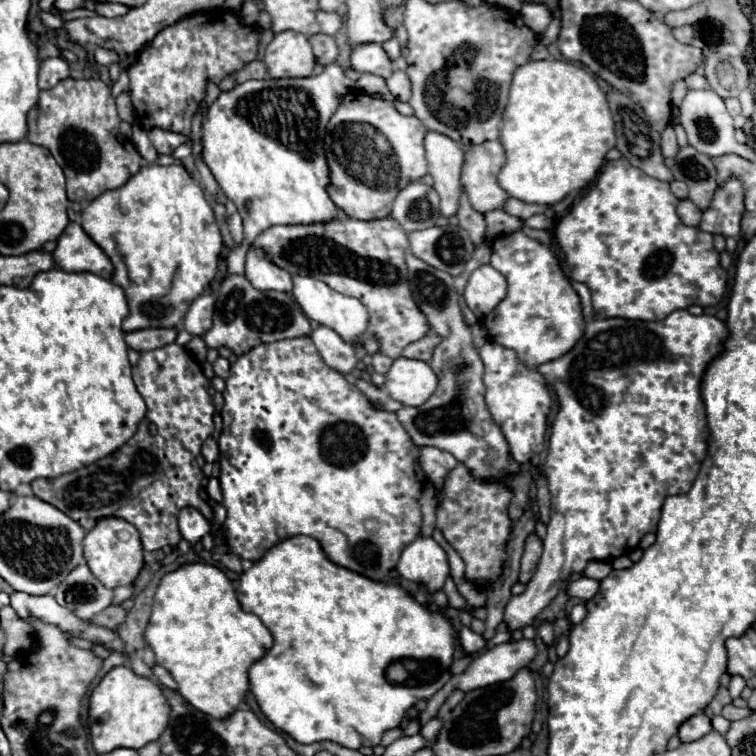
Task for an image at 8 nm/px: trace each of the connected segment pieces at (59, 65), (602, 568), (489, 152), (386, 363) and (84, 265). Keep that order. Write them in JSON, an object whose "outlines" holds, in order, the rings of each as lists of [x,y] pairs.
{"outlines":[[[[52,57],[52,59],[44,59],[40,63],[40,73],[38,73],[38,87],[40,89],[48,89],[54,87],[58,81],[68,79],[70,77],[70,67],[62,57]]],[[[590,561],[588,567],[584,569],[584,575],[590,579],[604,579],[612,571],[612,565],[608,561]]],[[[484,141],[466,149],[462,185],[476,211],[500,209],[508,201],[508,193],[498,185],[498,173],[504,163],[506,153],[500,141]]],[[[374,353],[374,355],[372,355],[372,367],[374,367],[376,373],[386,375],[388,369],[392,367],[392,363],[394,363],[394,359],[388,357],[388,355],[384,355],[384,353]]],[[[68,223],[52,255],[58,267],[68,271],[90,271],[104,279],[112,279],[114,275],[110,257],[86,235],[80,223]]]]}

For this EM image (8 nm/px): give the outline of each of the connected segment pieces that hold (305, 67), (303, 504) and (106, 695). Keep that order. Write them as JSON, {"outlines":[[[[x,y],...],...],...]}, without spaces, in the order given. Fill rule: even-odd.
{"outlines":[[[[282,31],[274,35],[266,47],[264,63],[270,77],[310,77],[316,65],[310,41],[296,31]]],[[[296,337],[296,339],[282,339],[282,341],[274,341],[274,343],[264,343],[264,345],[258,345],[256,349],[250,349],[242,357],[238,357],[238,361],[230,369],[230,377],[226,379],[222,419],[224,419],[224,429],[218,437],[218,445],[220,445],[220,469],[222,469],[220,471],[220,487],[224,493],[222,503],[228,511],[228,517],[224,523],[224,535],[226,535],[228,549],[232,553],[236,553],[240,559],[258,561],[274,545],[278,545],[294,535],[310,535],[320,541],[328,559],[334,561],[336,565],[342,565],[342,567],[352,569],[356,573],[362,573],[370,579],[384,581],[388,577],[388,571],[392,571],[396,567],[402,551],[412,541],[418,539],[420,525],[422,525],[422,513],[420,513],[418,499],[420,499],[420,493],[422,493],[422,487],[426,481],[426,475],[420,467],[420,447],[414,445],[414,441],[408,437],[408,431],[398,421],[396,413],[376,409],[370,403],[370,399],[356,385],[348,383],[342,373],[328,367],[322,361],[322,357],[310,337]],[[366,519],[378,521],[376,533],[366,531],[366,525],[364,525]]],[[[128,665],[114,667],[90,695],[90,739],[96,753],[108,753],[116,747],[140,749],[156,741],[168,725],[168,697],[152,679],[134,673]]]]}

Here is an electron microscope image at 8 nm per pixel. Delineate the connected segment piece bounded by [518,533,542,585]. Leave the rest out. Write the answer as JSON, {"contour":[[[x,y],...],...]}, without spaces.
{"contour":[[[532,533],[528,539],[526,539],[526,547],[524,547],[524,555],[522,555],[522,563],[520,563],[520,583],[526,585],[534,571],[536,571],[536,565],[540,561],[540,555],[542,555],[542,541],[536,537],[536,533]]]}

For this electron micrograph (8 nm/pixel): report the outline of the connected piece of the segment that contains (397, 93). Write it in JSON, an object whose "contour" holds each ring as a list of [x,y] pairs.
{"contour":[[[394,71],[392,77],[386,81],[390,93],[402,101],[402,103],[408,103],[410,101],[410,81],[408,81],[408,75],[404,71]]]}

